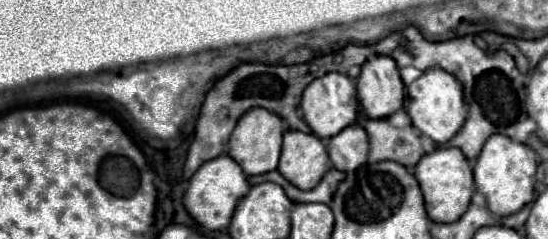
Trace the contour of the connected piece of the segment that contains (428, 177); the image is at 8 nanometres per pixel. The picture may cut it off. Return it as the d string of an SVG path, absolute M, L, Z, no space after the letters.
M456 147L436 149L436 151L424 155L418 161L414 175L420 183L422 193L424 193L426 213L432 221L452 223L452 221L460 219L462 213L468 209L472 193L474 193L474 179L472 179L472 169L470 169L468 159Z

